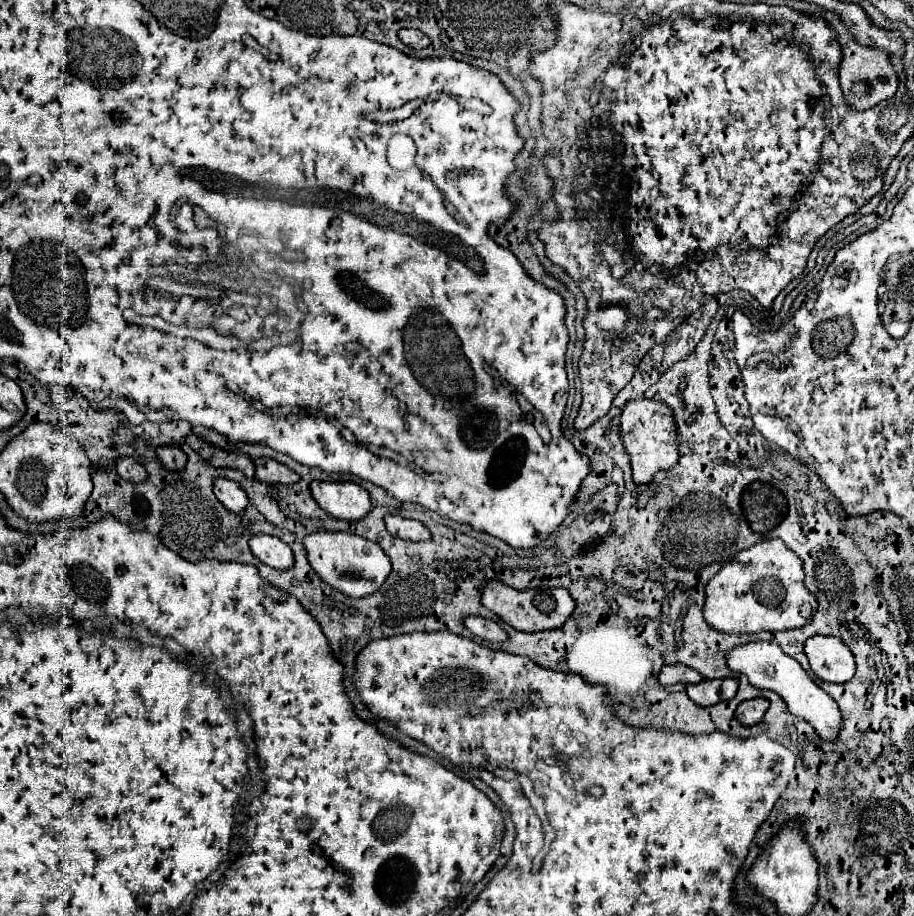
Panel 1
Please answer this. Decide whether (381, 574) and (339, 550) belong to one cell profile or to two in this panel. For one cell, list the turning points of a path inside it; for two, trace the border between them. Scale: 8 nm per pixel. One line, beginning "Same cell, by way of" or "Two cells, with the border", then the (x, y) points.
Same cell, by way of (346, 558), (339, 557)

